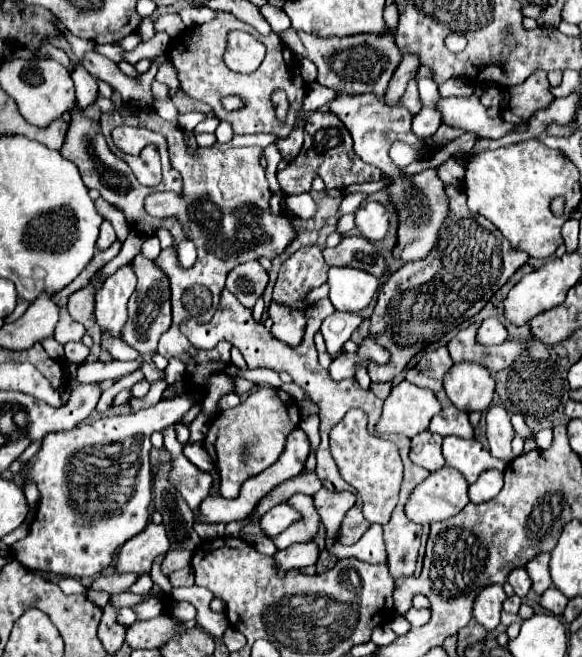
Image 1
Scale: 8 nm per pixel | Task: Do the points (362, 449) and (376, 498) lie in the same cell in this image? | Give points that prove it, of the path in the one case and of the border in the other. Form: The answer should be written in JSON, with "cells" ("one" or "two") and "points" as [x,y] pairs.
{"cells":"one","points":[[377,498]]}

